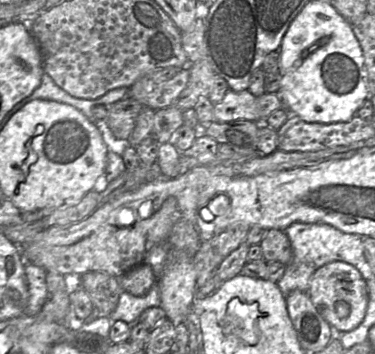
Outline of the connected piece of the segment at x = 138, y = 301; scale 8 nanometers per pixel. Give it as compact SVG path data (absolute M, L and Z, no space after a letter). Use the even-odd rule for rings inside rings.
M156 282L147 294L143 296L134 296L123 291L119 297L119 302L111 314L112 321L122 320L130 325L138 322L142 312L150 307L160 306L160 289Z

